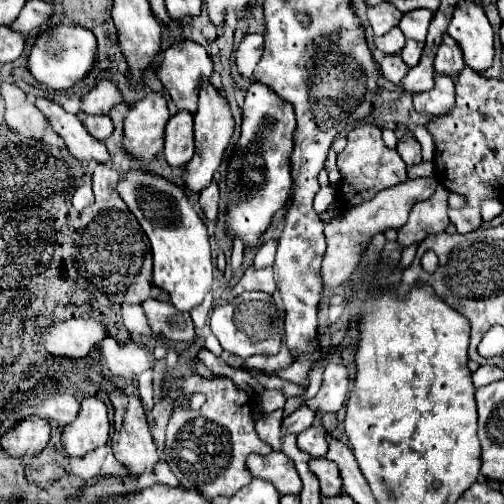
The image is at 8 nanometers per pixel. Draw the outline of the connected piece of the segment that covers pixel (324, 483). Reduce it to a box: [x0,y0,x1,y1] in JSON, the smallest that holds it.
[308,458,342,496]

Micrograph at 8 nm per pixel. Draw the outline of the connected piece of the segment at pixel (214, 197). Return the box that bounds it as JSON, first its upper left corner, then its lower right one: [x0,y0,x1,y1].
[200,182,218,220]

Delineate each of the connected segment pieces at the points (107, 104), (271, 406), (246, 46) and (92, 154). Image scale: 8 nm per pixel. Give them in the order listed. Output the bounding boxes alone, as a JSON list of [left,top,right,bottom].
[[80,80,122,116],[262,390,286,414],[236,34,262,78],[34,98,110,164]]

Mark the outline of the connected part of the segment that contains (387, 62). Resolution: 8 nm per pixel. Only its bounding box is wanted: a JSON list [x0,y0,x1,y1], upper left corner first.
[380,56,410,86]

